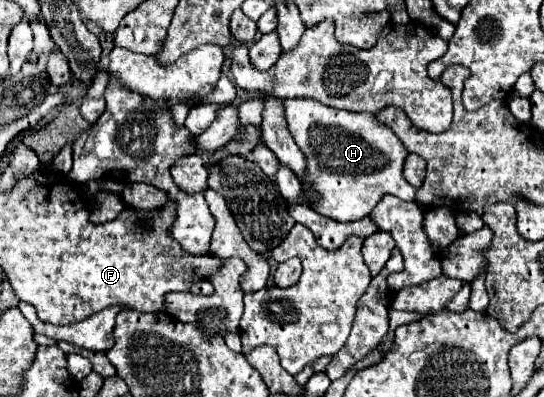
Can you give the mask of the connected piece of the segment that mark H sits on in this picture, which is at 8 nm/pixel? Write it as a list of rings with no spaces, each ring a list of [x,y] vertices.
[[[285,99],[285,119],[295,143],[305,155],[305,179],[317,195],[317,201],[307,199],[307,203],[317,213],[347,223],[367,217],[387,193],[403,201],[415,201],[417,189],[403,177],[409,151],[375,113],[339,111],[313,99]]]

